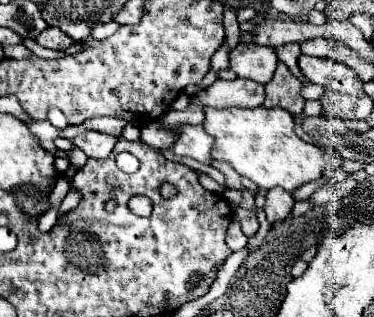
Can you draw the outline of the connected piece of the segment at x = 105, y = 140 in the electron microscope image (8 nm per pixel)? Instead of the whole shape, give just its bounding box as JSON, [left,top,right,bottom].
[72,130,118,158]

